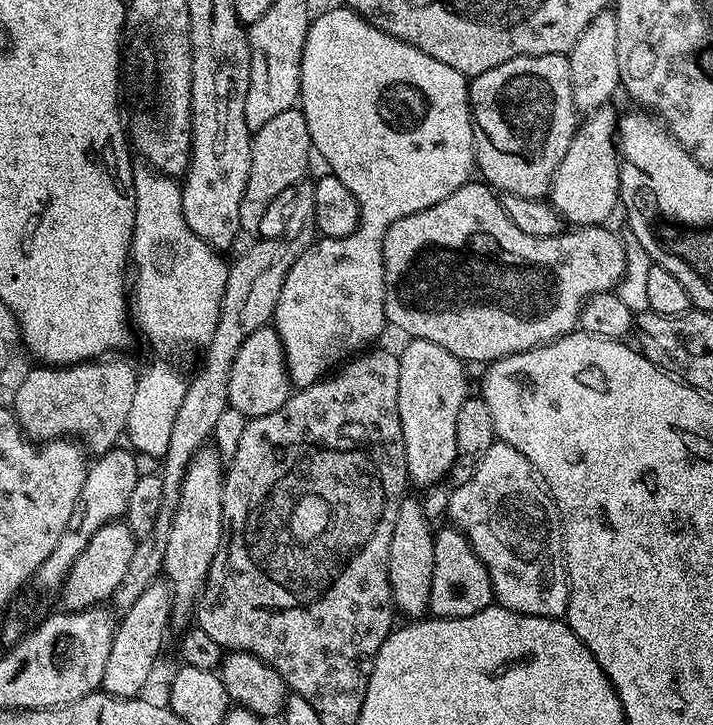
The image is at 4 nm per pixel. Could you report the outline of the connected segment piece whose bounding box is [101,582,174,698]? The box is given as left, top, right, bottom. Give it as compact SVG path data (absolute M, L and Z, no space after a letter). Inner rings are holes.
M157 582L142 590L138 602L134 602L134 606L130 606L130 610L119 617L110 646L110 658L106 658L106 672L102 674L103 691L121 698L136 698L143 693L140 691L151 678L152 671L156 668L156 659L164 648L164 634L173 614L172 590L167 583Z

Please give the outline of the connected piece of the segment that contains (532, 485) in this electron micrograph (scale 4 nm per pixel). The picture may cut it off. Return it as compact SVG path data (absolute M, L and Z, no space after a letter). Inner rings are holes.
M493 442L490 450L471 469L472 477L464 480L448 500L448 516L453 525L463 532L474 554L482 558L492 579L495 603L512 612L527 616L560 618L568 610L568 566L564 563L564 530L560 511L548 495L537 471L514 446Z

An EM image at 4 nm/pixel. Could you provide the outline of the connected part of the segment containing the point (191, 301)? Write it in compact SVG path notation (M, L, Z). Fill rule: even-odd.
M136 166L132 170L132 189L136 195L136 213L130 257L131 323L144 331L145 338L152 343L156 352L176 352L183 344L207 345L218 326L229 261L224 261L217 249L202 242L202 238L198 238L198 234L186 226L186 218L182 214L181 185L173 177L162 176L147 166Z

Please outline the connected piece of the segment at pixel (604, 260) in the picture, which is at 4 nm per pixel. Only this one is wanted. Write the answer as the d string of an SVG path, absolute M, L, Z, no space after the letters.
M469 182L464 184L458 190L454 190L454 194L450 194L446 198L442 198L442 202L438 202L434 206L430 206L426 210L418 210L418 214L410 214L406 218L402 218L398 222L394 222L390 226L390 230L386 230L386 238L384 239L384 319L389 325L392 324L396 328L401 328L405 332L405 337L415 338L417 340L425 340L426 342L434 342L438 346L442 346L446 350L450 350L450 354L454 354L459 360L480 364L479 366L487 365L493 360L501 360L504 356L510 354L518 354L525 352L531 348L539 348L542 344L547 344L553 340L557 340L559 336L565 336L568 332L577 331L580 323L580 312L584 309L584 303L591 298L594 294L602 294L603 292L611 292L615 289L616 285L620 283L621 278L624 276L626 270L626 254L628 253L625 241L619 240L614 233L611 232L611 227L608 226L576 226L567 232L561 231L554 236L535 236L534 234L522 234L522 230L518 230L518 226L514 226L514 222L510 222L510 218L506 214L506 210L500 204L500 196L487 183Z

